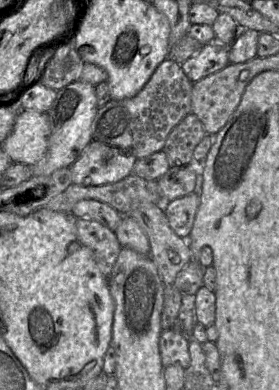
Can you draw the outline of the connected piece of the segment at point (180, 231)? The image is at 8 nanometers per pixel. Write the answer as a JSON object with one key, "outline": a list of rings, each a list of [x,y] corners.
{"outline":[[[197,193],[164,202],[164,212],[172,230],[181,238],[188,239],[201,203]]]}

